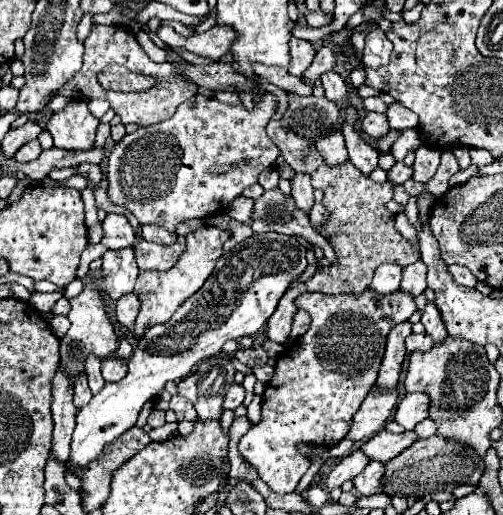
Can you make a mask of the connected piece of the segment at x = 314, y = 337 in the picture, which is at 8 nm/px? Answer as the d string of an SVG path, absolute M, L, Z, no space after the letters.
M364 290L362 294L302 294L298 296L298 308L312 316L312 324L304 336L294 340L276 362L276 374L264 386L262 400L262 422L252 426L238 442L238 452L248 460L260 474L260 478L276 494L294 492L304 472L310 468L306 456L298 452L298 444L306 442L312 446L336 446L346 438L352 418L358 412L362 400L374 386L378 378L378 368L384 356L386 336L392 326L408 320L416 312L414 296L398 290L386 296L378 296L374 290Z

